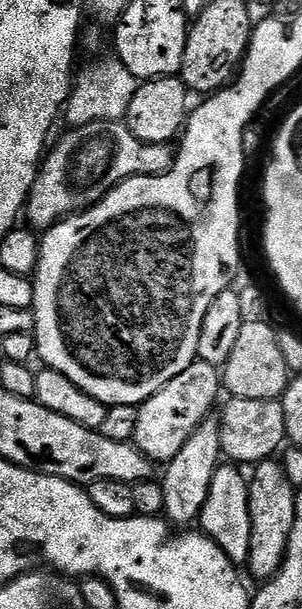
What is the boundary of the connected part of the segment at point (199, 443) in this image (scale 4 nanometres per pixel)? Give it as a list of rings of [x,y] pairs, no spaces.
[[[211,414],[202,421],[200,427],[184,442],[184,447],[176,458],[165,465],[160,483],[164,490],[164,516],[171,525],[190,524],[202,515],[202,507],[208,498],[208,490],[212,486],[212,474],[220,467],[223,459],[222,443],[220,442],[220,419]]]

